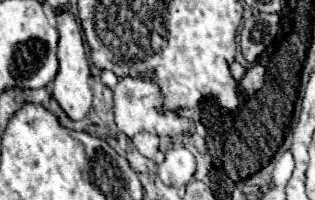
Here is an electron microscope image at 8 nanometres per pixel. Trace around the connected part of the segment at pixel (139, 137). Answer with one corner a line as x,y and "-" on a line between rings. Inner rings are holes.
141,131
133,137
133,145
139,149
141,155
145,155
147,159
153,159
155,153
157,153
157,147
159,147
159,137
153,135
153,133

